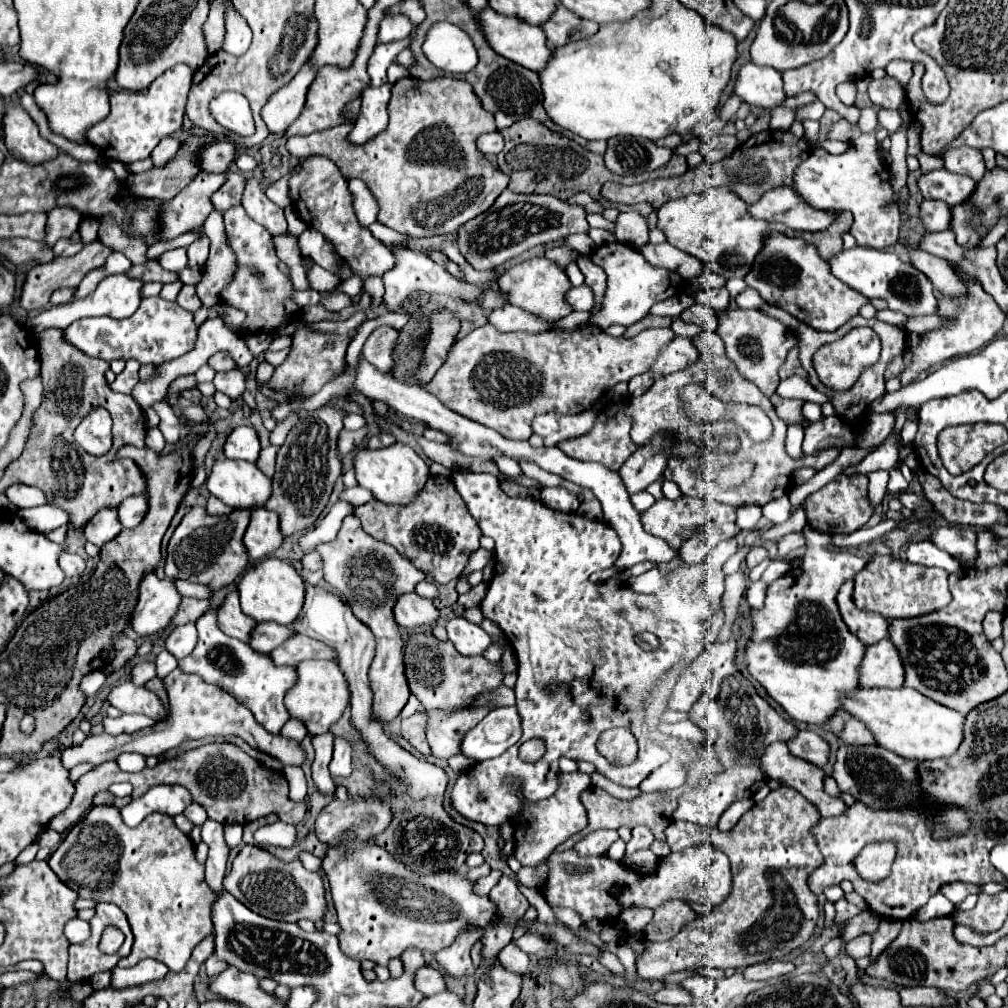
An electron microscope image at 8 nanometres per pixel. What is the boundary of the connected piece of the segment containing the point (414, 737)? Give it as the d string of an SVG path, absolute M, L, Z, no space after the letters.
M417 712L413 718L403 720L403 724L401 724L401 736L415 750L419 750L423 756L429 756L431 750L429 750L429 744L427 744L427 738L425 738L425 724L427 724L427 718L421 712Z

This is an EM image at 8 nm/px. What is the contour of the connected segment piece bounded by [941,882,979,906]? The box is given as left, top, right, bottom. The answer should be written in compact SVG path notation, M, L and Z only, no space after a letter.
M953 882L953 884L941 886L941 892L957 906L957 904L961 904L969 894L979 894L979 886L975 886L975 884L963 884L963 882Z

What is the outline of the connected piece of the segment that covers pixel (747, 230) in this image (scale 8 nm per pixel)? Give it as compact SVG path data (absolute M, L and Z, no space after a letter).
M705 188L701 194L691 194L663 204L657 212L657 226L665 232L669 244L699 258L707 272L723 274L725 278L743 278L769 230L765 220L755 220L747 212L747 204L739 200L729 188Z

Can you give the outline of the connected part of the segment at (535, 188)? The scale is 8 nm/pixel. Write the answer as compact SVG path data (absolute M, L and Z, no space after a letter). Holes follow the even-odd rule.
M523 118L523 120L511 124L509 128L503 128L501 134L505 138L505 148L497 156L497 166L503 174L507 174L511 178L509 188L513 192L519 192L519 194L553 194L561 200L567 200L569 196L573 196L577 192L589 192L593 200L597 200L605 208L609 208L611 202L601 196L601 186L609 180L613 180L617 184L639 184L639 182L653 180L653 178L681 176L687 170L687 160L683 156L673 154L671 160L663 168L657 168L655 172L645 172L641 176L611 174L603 164L603 156L597 156L597 154L581 148L577 142L567 140L565 136L551 132L549 128L545 128L543 124L539 124L533 118ZM537 170L547 174L547 180L541 184L533 182L533 174Z

